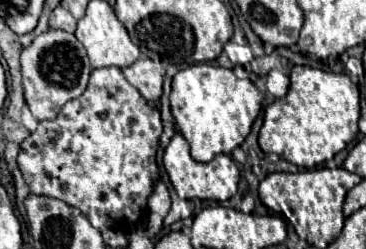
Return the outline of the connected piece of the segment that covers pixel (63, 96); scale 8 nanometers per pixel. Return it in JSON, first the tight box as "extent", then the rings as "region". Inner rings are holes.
{"extent":[21,29,91,121],"region":[[[49,29],[47,33],[37,35],[33,43],[21,51],[21,73],[23,73],[25,101],[33,117],[37,121],[43,121],[43,119],[55,119],[67,101],[77,99],[85,91],[91,65],[85,47],[77,41],[73,33]]]}

